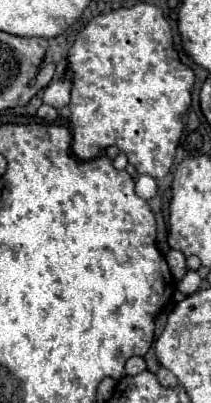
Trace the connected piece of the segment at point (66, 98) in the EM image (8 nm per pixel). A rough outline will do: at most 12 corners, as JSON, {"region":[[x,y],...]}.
{"region":[[48,84],[42,102],[58,110],[70,102],[70,84]]}

